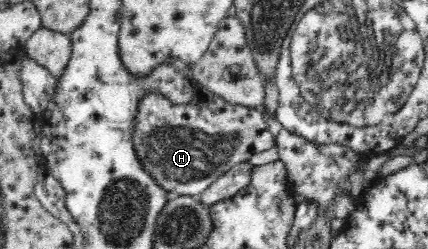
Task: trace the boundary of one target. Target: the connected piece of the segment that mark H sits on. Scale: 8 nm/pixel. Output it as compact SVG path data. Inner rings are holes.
M202 87L197 88L194 98L185 105L170 105L168 101L164 101L164 97L156 93L147 94L141 100L136 117L136 151L142 156L146 170L150 170L154 178L162 183L162 187L171 190L175 196L200 196L230 168L250 161L254 154L266 153L275 146L276 137L270 133L265 111L260 112L256 107L226 102L222 97Z

